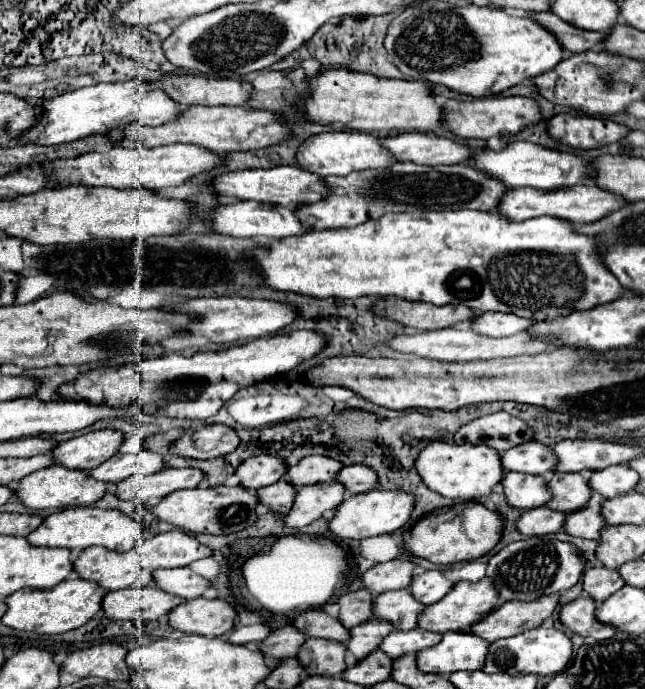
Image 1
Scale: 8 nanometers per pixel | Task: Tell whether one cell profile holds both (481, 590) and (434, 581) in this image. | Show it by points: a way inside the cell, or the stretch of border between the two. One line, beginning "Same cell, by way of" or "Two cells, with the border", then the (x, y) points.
Two cells, with the border (427, 606), (437, 603), (438, 601), (440, 601), (440, 599), (443, 599), (455, 587), (455, 582)

